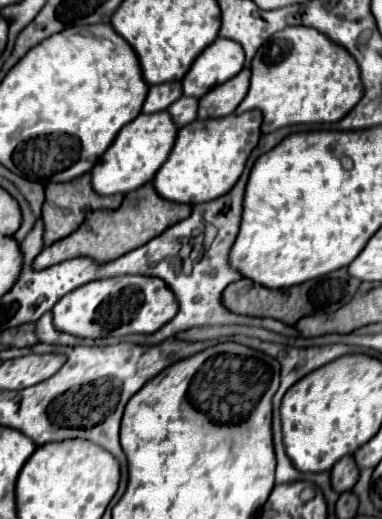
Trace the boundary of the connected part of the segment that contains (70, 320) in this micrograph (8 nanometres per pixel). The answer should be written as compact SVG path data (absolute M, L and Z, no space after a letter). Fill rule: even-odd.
M123 275L89 281L69 295L61 297L53 307L53 323L59 331L77 337L107 337L107 335L129 335L129 333L153 333L161 329L177 313L179 305L175 293L159 277L145 275Z

